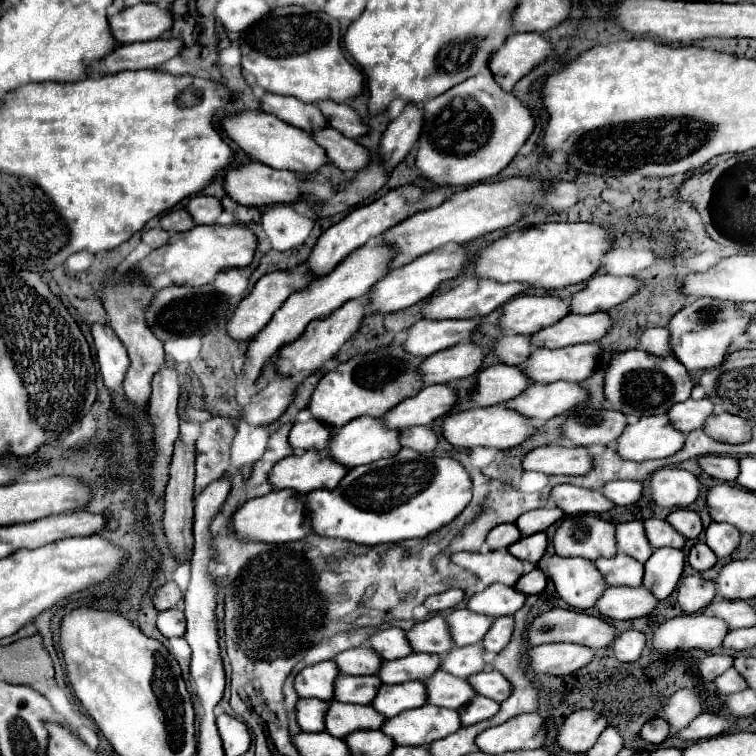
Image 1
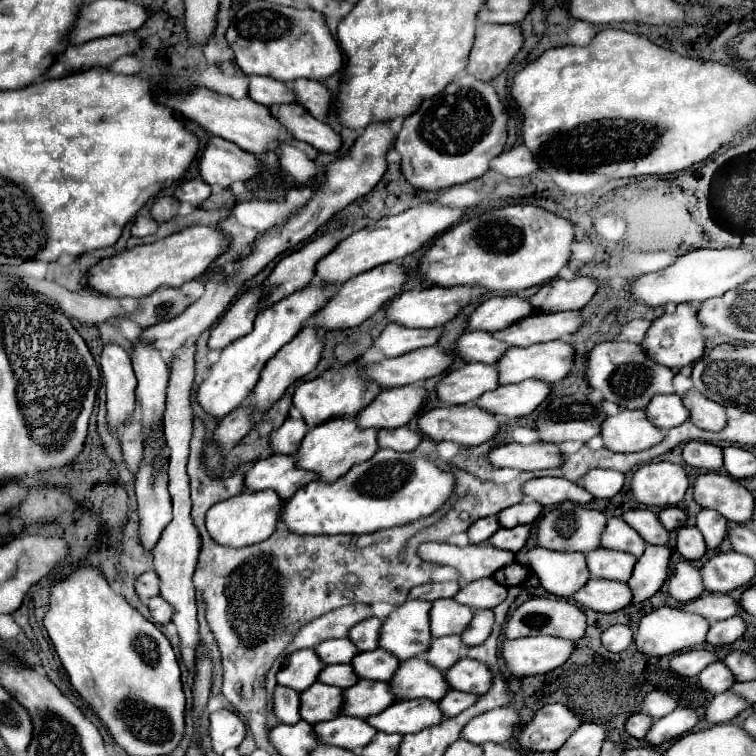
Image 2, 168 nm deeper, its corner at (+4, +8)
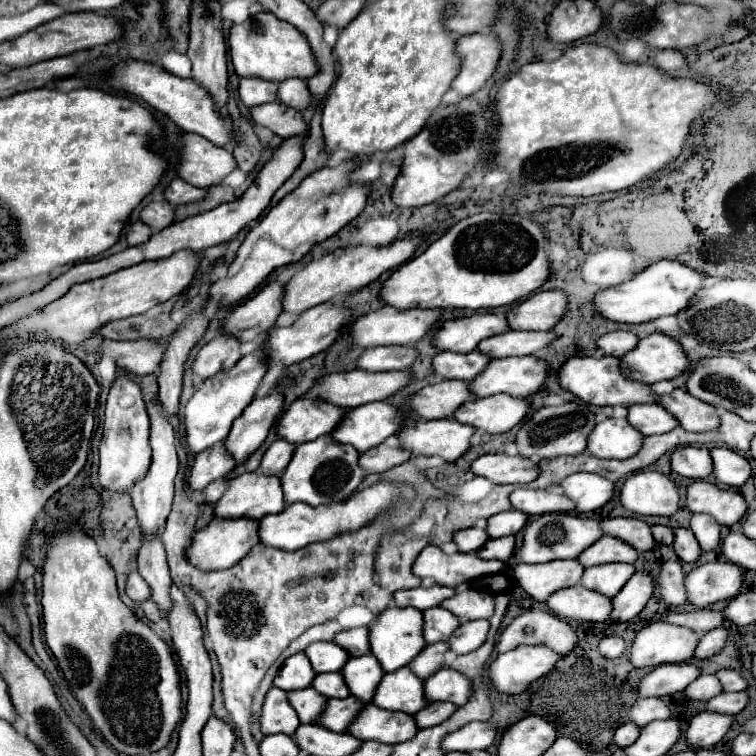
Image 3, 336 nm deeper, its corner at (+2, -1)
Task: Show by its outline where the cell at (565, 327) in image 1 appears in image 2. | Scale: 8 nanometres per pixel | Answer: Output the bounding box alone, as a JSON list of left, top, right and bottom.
[494,312,580,347]

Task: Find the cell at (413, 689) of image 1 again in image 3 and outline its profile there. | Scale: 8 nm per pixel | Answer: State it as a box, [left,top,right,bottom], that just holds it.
[318,695,366,733]

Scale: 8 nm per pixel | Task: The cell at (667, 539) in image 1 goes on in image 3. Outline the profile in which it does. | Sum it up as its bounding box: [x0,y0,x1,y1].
[600,519,656,551]

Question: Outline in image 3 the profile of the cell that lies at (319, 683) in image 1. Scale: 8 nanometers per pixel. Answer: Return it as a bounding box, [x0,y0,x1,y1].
[274,653,316,691]

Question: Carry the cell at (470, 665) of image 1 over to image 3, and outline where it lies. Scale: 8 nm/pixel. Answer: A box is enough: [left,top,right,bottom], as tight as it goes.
[412,643,448,679]

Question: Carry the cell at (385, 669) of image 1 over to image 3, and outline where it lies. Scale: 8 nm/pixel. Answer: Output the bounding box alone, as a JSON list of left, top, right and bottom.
[342,655,384,701]

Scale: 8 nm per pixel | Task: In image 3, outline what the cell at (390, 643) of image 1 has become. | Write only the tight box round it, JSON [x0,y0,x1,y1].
[334,627,370,657]

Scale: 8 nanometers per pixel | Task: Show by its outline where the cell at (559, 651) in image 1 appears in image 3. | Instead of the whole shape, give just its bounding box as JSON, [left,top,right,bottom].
[488,645,560,693]

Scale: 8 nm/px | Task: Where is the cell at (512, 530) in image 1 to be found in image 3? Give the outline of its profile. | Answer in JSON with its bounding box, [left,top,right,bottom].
[454,527,488,553]

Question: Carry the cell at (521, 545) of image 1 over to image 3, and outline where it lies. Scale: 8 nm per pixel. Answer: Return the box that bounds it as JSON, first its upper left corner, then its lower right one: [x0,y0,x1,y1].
[478,537,514,561]

